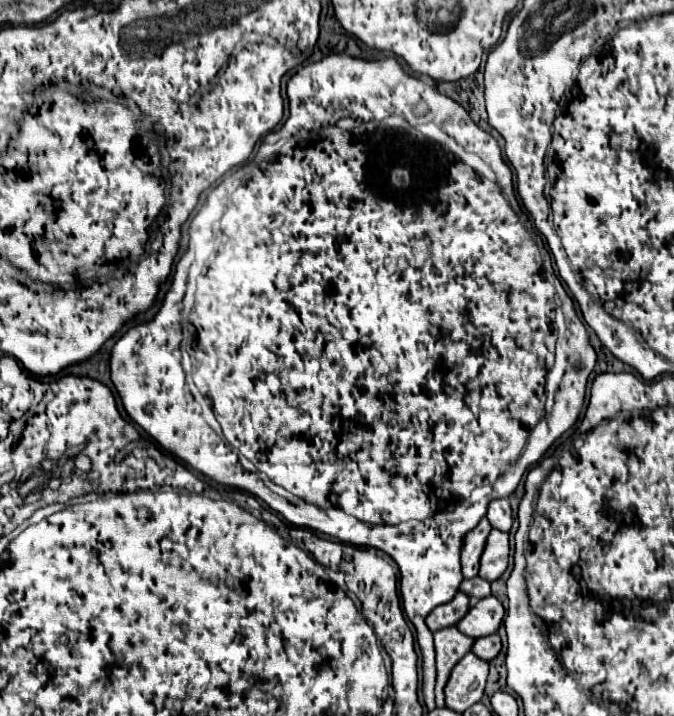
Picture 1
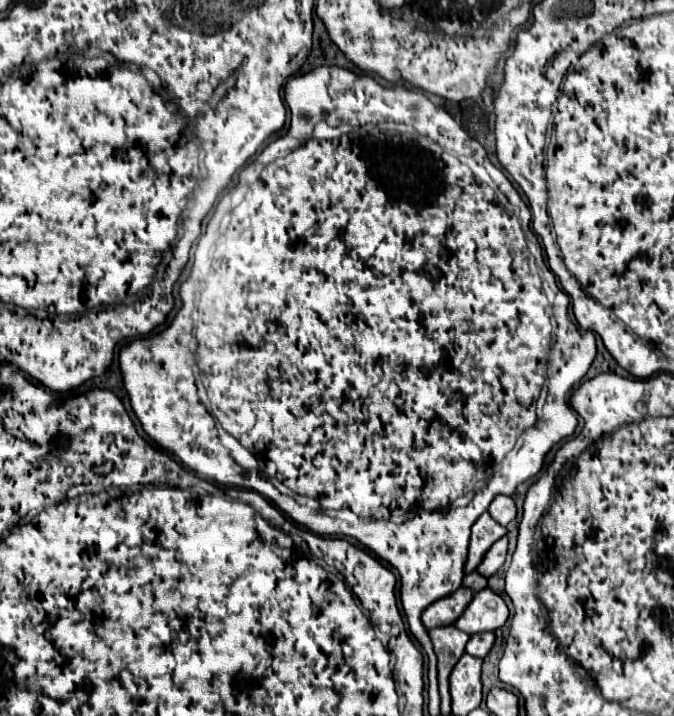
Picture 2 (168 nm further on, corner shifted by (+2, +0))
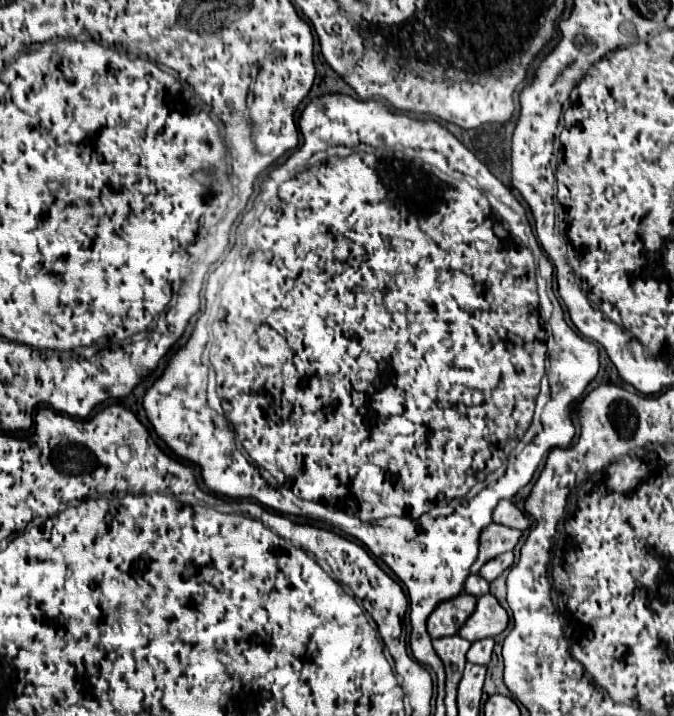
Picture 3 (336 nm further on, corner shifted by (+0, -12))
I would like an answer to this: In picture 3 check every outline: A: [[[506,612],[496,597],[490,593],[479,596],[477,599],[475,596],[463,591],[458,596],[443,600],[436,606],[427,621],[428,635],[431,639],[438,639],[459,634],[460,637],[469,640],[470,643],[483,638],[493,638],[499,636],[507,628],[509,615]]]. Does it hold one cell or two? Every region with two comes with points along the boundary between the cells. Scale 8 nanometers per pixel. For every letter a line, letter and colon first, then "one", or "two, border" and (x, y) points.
A: two, border (477, 599), (475, 607), (459, 628), (458, 633)

